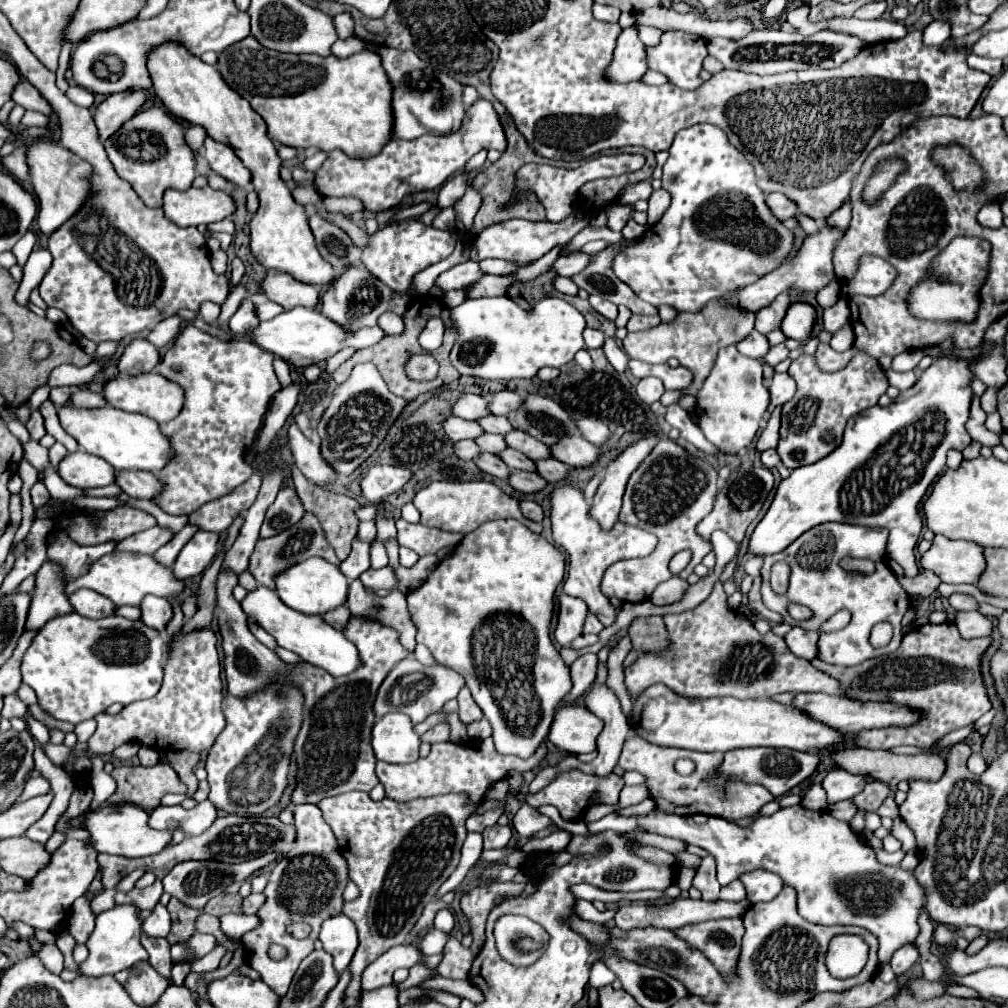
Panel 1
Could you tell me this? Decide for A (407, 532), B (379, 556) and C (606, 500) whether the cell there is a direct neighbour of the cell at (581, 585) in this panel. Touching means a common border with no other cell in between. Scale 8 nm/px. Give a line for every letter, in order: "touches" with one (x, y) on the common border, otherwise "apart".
A: apart
B: apart
C: touches (598, 522)

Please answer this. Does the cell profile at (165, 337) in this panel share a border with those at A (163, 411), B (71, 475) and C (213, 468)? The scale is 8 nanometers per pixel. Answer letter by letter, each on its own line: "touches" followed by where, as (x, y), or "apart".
A: apart
B: apart
C: touches (175, 339)

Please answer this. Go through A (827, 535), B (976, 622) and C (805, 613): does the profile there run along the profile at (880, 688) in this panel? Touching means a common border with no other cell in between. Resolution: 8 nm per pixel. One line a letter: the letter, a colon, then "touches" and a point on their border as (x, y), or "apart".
A: touches (863, 661)
B: touches (965, 637)
C: apart

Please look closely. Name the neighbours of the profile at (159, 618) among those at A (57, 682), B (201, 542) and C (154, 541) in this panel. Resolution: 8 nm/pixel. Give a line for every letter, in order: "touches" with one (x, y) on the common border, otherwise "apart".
A: touches (150, 627)
B: apart
C: apart

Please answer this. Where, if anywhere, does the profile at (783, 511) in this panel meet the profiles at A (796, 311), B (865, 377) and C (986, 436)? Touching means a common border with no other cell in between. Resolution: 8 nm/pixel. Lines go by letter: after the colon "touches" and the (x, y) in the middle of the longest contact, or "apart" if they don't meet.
A: apart
B: touches (839, 443)
C: touches (967, 418)

